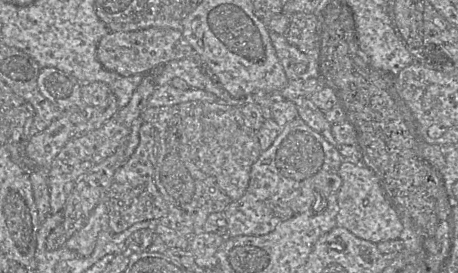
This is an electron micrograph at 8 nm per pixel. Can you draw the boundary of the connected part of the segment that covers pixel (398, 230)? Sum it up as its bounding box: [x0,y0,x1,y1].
[337,161,406,243]

